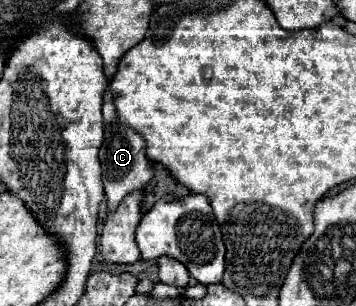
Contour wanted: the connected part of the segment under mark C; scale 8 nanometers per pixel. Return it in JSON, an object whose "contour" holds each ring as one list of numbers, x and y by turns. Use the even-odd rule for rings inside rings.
{"contour":[[114,120,110,126,106,126,104,144,100,148,100,164,102,164,102,182,106,188,108,214,114,212,128,194,142,190,148,184,148,180,152,178,152,166,146,158,146,142,132,128,128,128,126,124,120,124,118,120]]}

